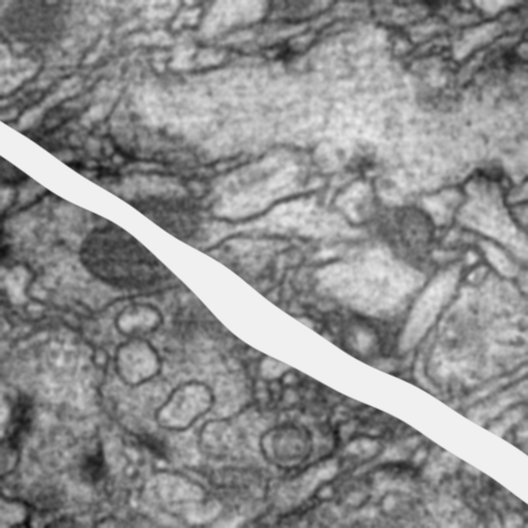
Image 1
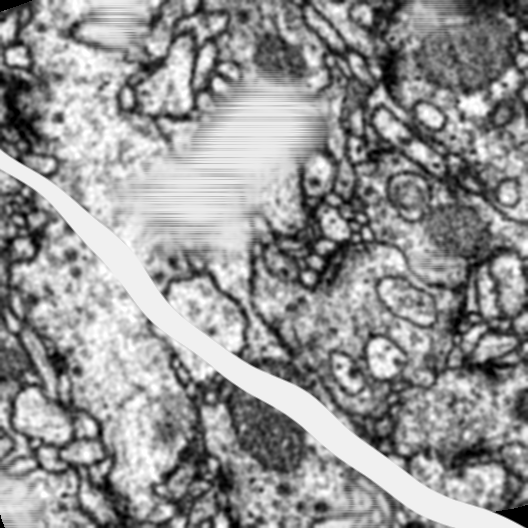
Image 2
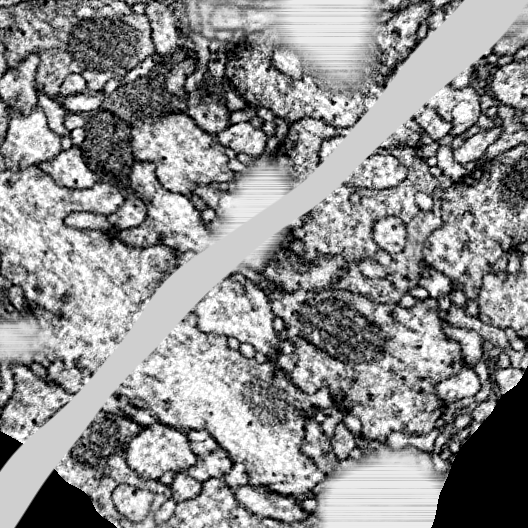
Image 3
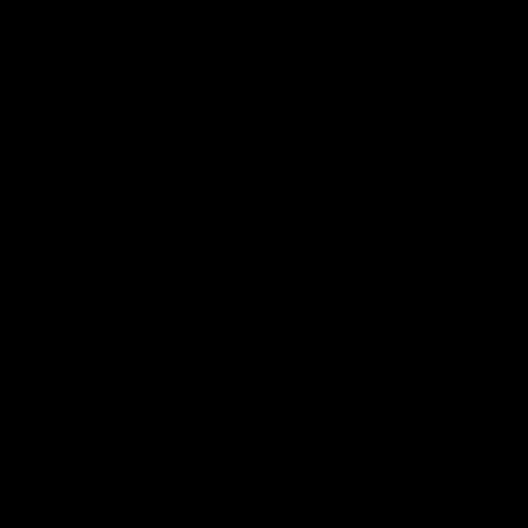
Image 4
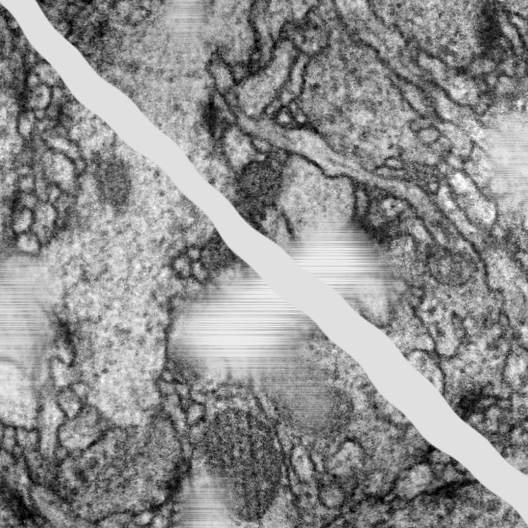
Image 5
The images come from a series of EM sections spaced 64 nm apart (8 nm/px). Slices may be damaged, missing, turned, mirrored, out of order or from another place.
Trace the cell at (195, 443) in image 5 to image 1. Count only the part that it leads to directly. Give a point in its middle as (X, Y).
(87, 251)

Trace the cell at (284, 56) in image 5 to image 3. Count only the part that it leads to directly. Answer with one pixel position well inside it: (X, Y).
(28, 139)

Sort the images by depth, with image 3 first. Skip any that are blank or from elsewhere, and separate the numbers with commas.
3, 2, 1, 5

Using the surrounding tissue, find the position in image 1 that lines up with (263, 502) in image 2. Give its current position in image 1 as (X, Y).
(59, 223)

